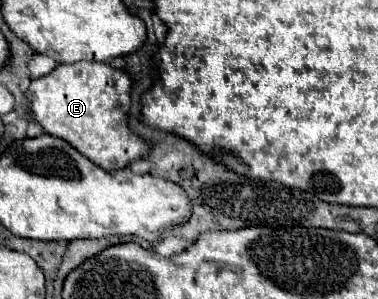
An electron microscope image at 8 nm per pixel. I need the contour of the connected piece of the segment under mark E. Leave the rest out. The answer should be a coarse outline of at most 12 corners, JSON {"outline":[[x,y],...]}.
{"outline":[[102,62],[30,82],[32,120],[98,168],[148,144],[126,124],[132,78]]}

